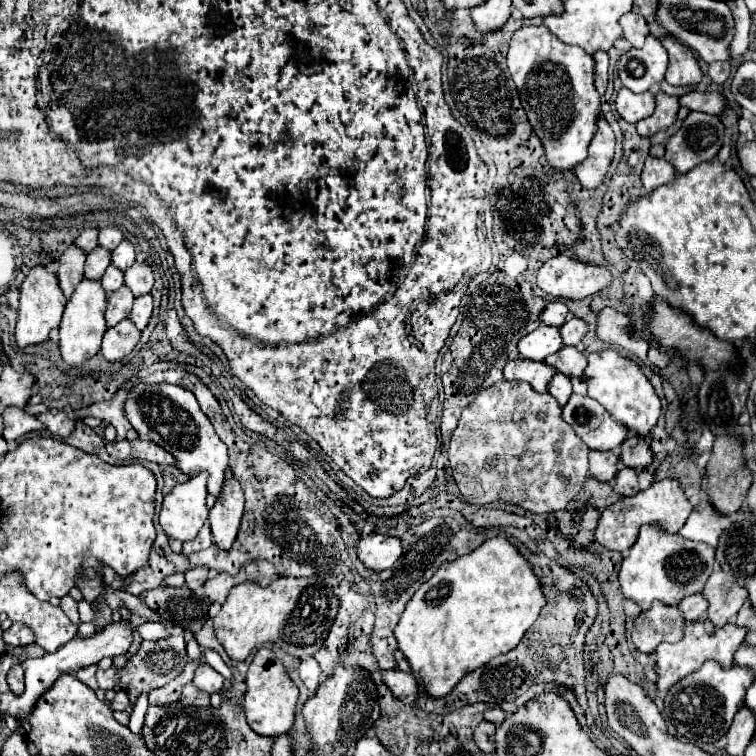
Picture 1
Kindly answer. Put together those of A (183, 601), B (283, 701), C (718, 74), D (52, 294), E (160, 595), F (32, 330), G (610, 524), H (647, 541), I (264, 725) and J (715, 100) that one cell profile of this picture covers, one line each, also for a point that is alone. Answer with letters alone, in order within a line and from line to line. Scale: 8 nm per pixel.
A E
B I
C
D F
G
H
J

